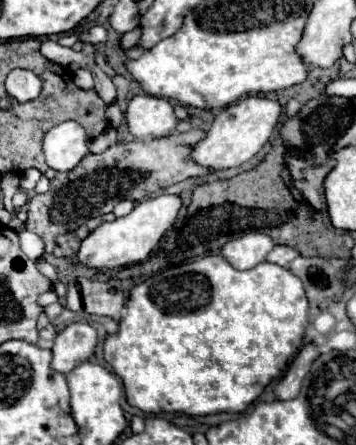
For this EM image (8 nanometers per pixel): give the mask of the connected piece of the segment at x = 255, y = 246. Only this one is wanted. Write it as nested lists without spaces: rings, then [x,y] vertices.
[[[249,232],[237,240],[229,240],[221,248],[221,256],[237,270],[249,270],[261,262],[273,248],[273,240],[263,232]]]

